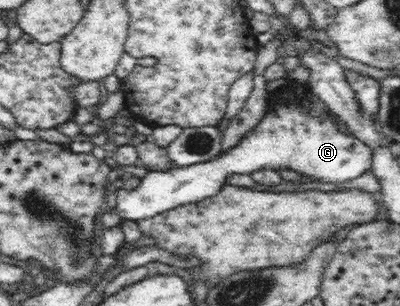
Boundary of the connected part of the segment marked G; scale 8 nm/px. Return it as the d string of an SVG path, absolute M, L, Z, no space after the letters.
M292 82L289 90L268 92L265 114L237 144L227 147L211 160L191 166L175 166L168 171L147 169L133 189L115 191L116 211L122 221L137 222L184 204L199 202L221 192L233 174L253 174L259 170L291 170L308 180L343 184L359 178L372 167L372 152L353 133L341 130L339 119L324 101L312 92L311 85Z

